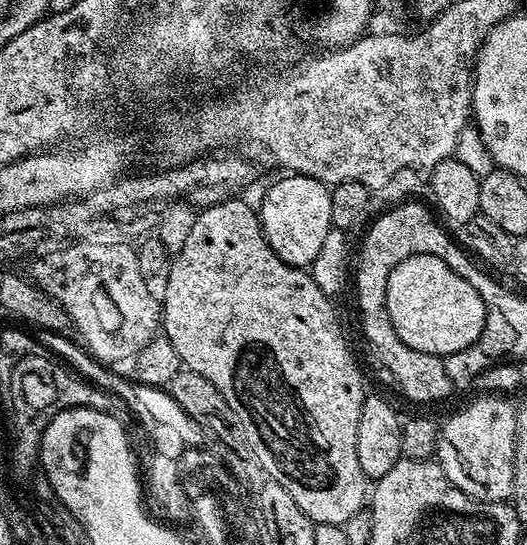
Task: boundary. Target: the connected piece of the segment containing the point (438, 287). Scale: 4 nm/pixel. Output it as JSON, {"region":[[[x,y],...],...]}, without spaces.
{"region":[[[418,254],[398,262],[386,282],[386,308],[389,310],[393,329],[398,330],[398,338],[406,342],[406,346],[414,346],[414,350],[422,350],[426,354],[446,357],[456,351],[466,350],[482,334],[484,319],[488,313],[484,309],[482,298],[466,278],[462,278],[442,258],[430,254]]]}

